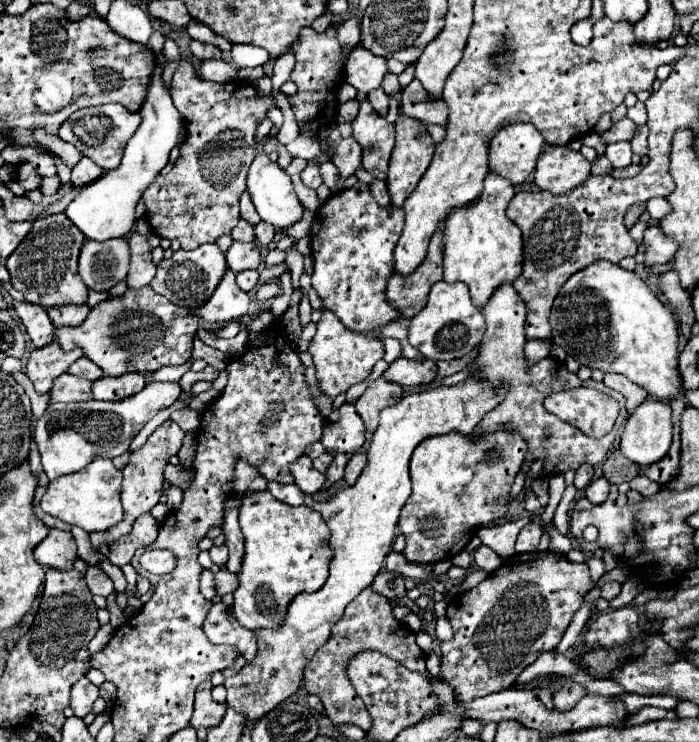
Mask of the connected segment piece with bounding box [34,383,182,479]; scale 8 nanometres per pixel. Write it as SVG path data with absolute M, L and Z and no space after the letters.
M150 383L138 395L120 401L80 401L80 403L52 403L42 417L36 419L34 443L38 445L42 467L48 479L76 473L96 457L116 457L128 451L130 441L138 431L162 409L170 407L180 395L178 383Z

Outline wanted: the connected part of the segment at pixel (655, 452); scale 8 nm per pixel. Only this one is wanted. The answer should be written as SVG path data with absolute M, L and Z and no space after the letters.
M644 401L636 407L636 411L628 417L624 425L624 433L620 437L620 451L634 463L642 467L650 467L662 461L672 445L672 419L670 419L670 405L662 401Z

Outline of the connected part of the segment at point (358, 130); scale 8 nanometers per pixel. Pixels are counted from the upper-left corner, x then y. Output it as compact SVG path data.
M368 99L360 101L360 111L352 121L352 137L362 147L362 167L376 179L386 179L388 161L394 147L394 125L380 117Z

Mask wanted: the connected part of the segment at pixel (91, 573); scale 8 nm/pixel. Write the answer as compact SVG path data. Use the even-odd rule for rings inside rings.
M90 565L88 567L88 571L86 571L86 583L88 583L92 595L108 597L114 591L110 577L98 565Z

